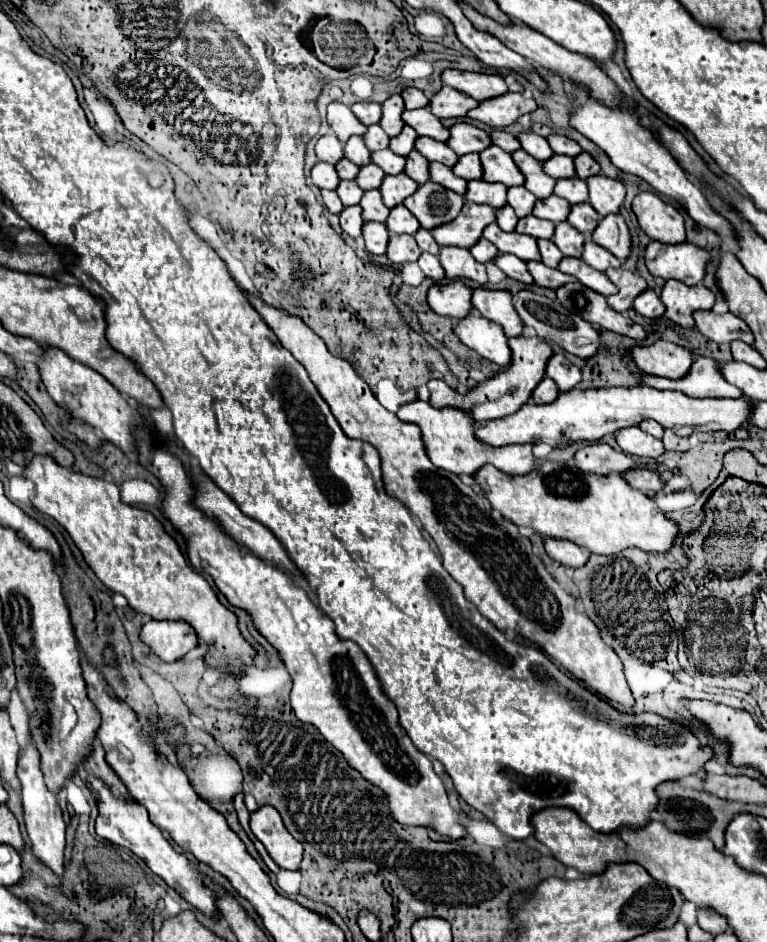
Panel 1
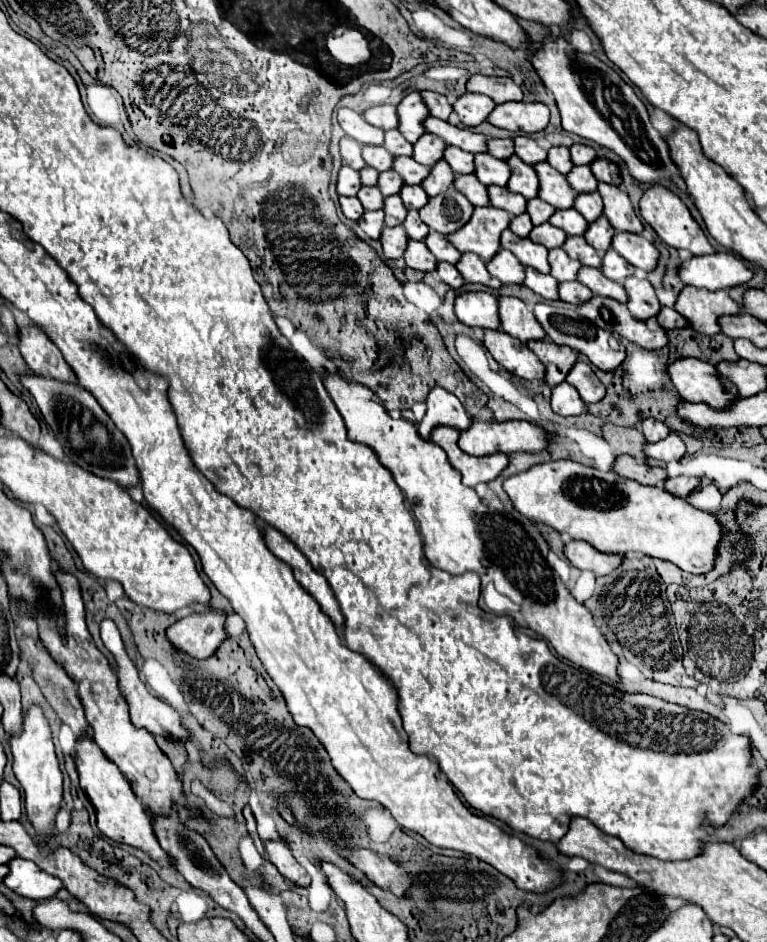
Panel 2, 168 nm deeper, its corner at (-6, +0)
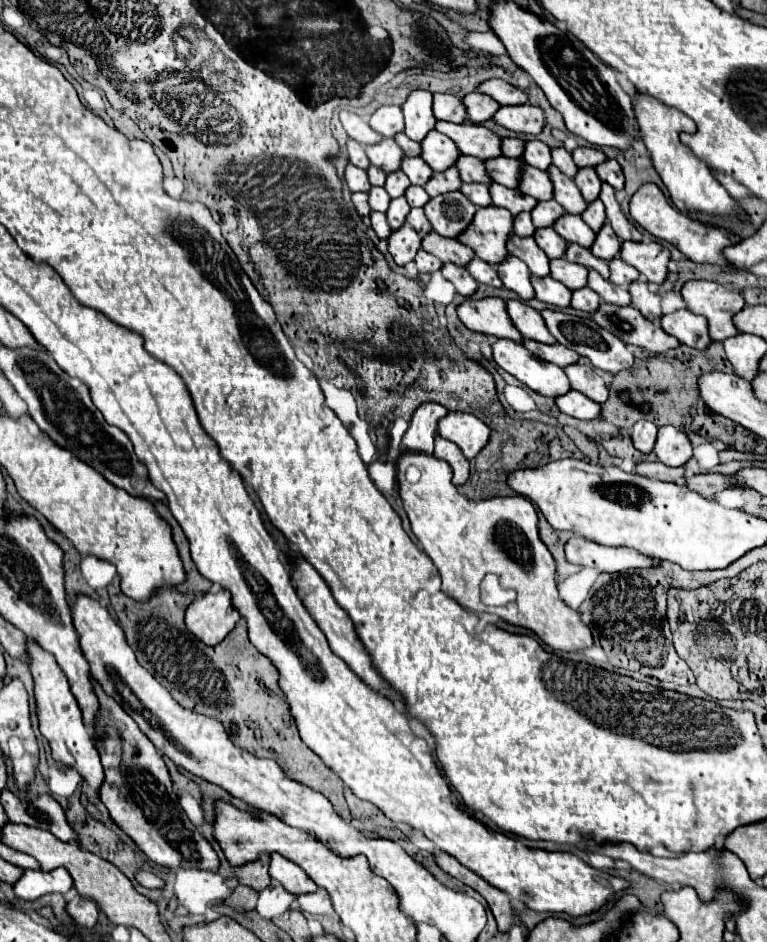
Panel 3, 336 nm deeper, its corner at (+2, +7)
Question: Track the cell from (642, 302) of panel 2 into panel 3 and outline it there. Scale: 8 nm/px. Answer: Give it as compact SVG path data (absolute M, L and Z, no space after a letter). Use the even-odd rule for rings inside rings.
M645 280L631 282L629 284L629 294L631 294L631 306L637 308L651 322L659 324L659 316L663 314L659 294L655 294Z

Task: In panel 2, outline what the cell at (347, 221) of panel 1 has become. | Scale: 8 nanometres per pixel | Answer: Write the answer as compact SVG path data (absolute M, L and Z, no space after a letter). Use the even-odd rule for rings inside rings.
M365 211L363 217L359 219L359 225L371 239L379 239L383 231L383 219L385 219L383 211Z

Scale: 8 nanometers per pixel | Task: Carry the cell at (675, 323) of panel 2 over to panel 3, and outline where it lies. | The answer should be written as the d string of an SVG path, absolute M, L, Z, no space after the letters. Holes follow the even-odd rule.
M675 310L671 314L661 316L661 328L675 336L679 342L693 346L697 350L705 350L707 344L711 342L707 334L707 322L705 318L689 312L689 310Z

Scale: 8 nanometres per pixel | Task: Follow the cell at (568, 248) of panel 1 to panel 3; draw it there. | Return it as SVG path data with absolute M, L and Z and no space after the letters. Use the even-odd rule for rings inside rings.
M569 242L569 244L567 244L567 250L565 250L565 258L567 258L569 262L577 262L577 264L581 264L581 266L585 266L585 268L593 268L593 270L597 270L603 278L609 278L609 266L607 266L607 262L601 260L601 258L597 258L597 256L593 256L591 250L585 248L585 246L577 246L577 244Z

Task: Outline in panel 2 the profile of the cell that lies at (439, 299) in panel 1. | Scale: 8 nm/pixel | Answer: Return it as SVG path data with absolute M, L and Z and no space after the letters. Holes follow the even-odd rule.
M461 293L455 299L457 319L469 327L479 329L499 329L497 297L491 293Z

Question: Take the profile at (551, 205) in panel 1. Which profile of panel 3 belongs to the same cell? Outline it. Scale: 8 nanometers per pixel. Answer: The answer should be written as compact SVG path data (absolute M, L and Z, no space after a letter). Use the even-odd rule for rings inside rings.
M563 214L555 220L553 228L567 242L577 242L587 248L593 244L593 230L589 230L589 226L585 226L585 222L575 214Z

